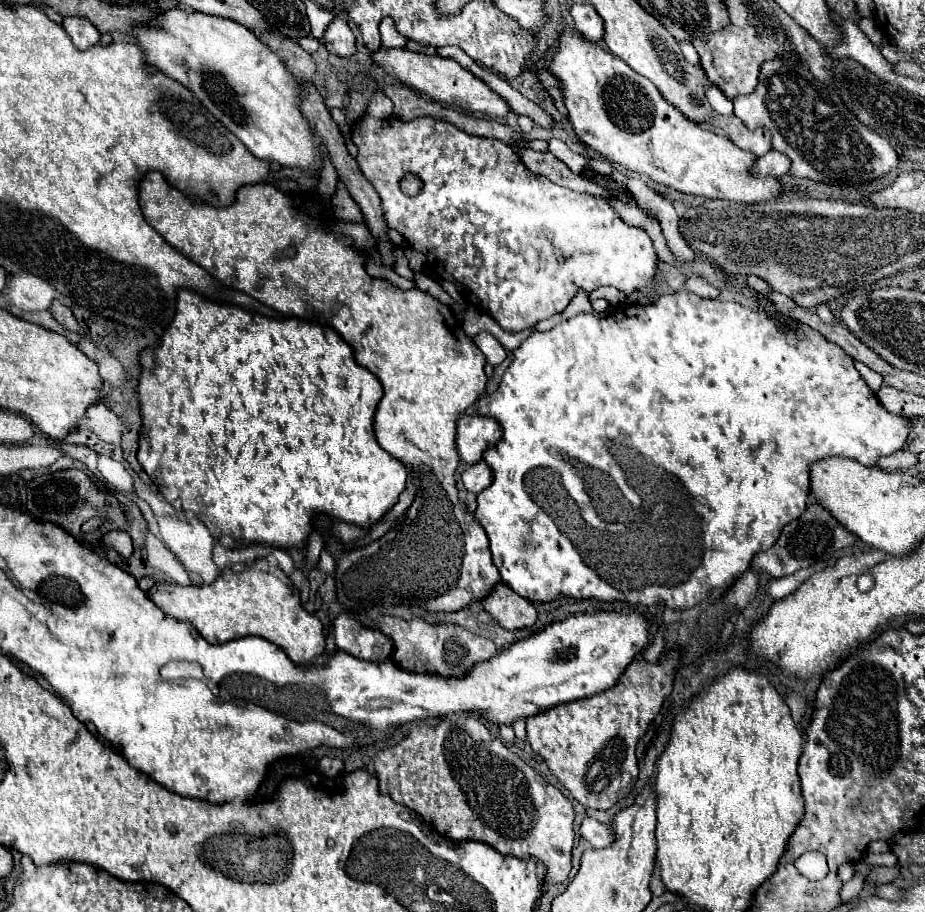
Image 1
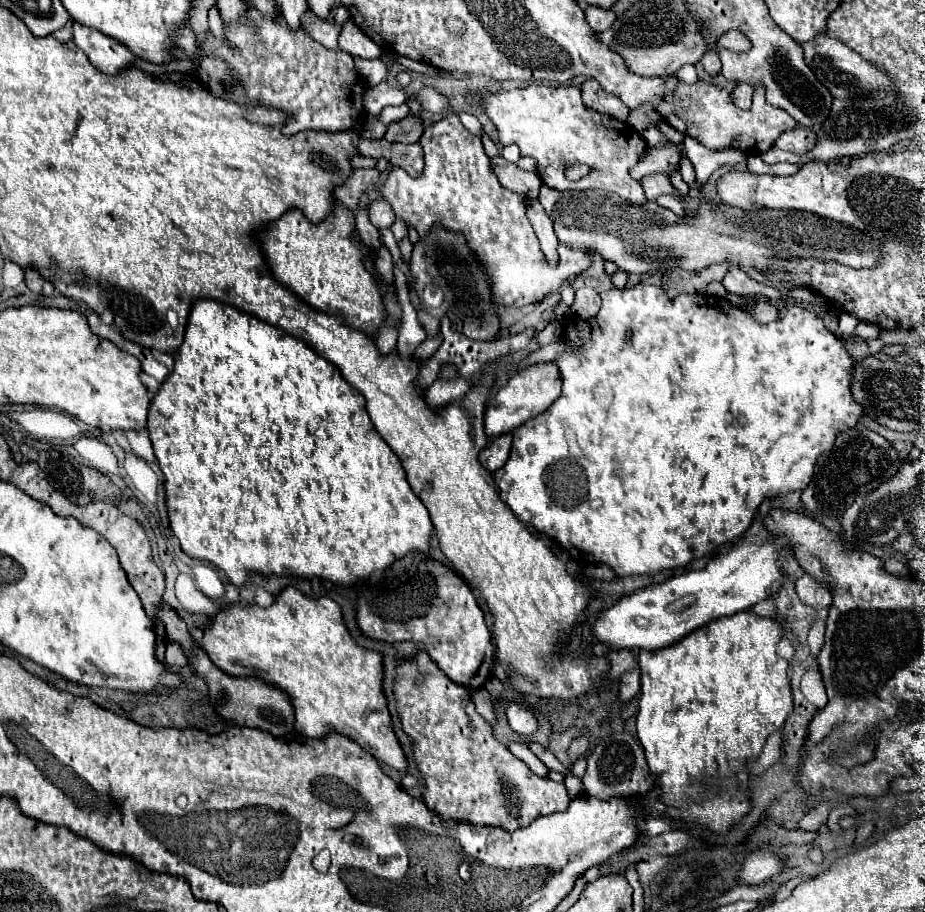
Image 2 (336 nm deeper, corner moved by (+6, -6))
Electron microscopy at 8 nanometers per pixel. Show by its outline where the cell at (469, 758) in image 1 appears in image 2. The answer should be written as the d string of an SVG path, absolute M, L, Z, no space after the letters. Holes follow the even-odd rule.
M417 650L409 660L397 662L393 696L403 732L413 744L411 752L417 770L425 780L423 802L431 812L441 818L511 832L529 826L539 816L563 812L569 806L571 798L565 784L533 774L507 746L499 744L491 724L475 712L467 688L453 684L425 650Z

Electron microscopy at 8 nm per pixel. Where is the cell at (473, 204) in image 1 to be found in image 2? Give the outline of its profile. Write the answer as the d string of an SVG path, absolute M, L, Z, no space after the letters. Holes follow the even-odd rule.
M447 116L423 132L419 140L425 154L421 178L411 178L405 170L393 168L381 186L381 198L387 200L399 220L413 226L421 240L433 226L463 234L475 260L485 270L491 286L493 306L527 306L559 292L565 280L579 276L591 264L589 250L575 250L559 244L559 264L549 266L539 248L539 240L525 216L525 196L507 190L495 176L489 156L483 152L481 138L473 136L457 116Z

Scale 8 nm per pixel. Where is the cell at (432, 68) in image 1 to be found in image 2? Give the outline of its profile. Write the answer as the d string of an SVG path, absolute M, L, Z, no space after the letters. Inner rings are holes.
M529 86L523 90L495 92L495 94L465 94L467 104L477 104L495 124L501 144L517 144L521 156L533 156L539 162L539 178L555 190L589 190L601 188L613 192L627 202L647 202L643 188L629 176L629 168L637 164L641 152L647 148L643 138L619 122L603 116L581 102L581 90L577 86ZM565 162L581 162L591 168L587 176L571 182L563 174Z

